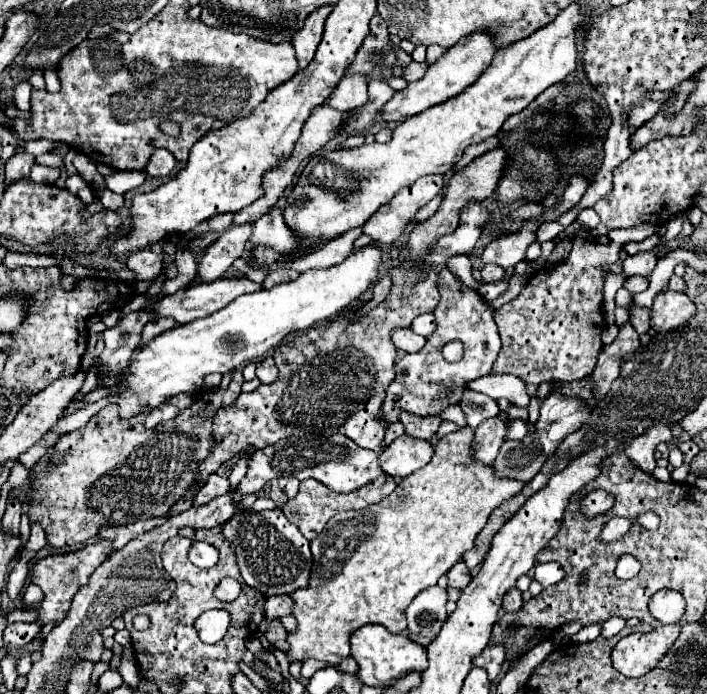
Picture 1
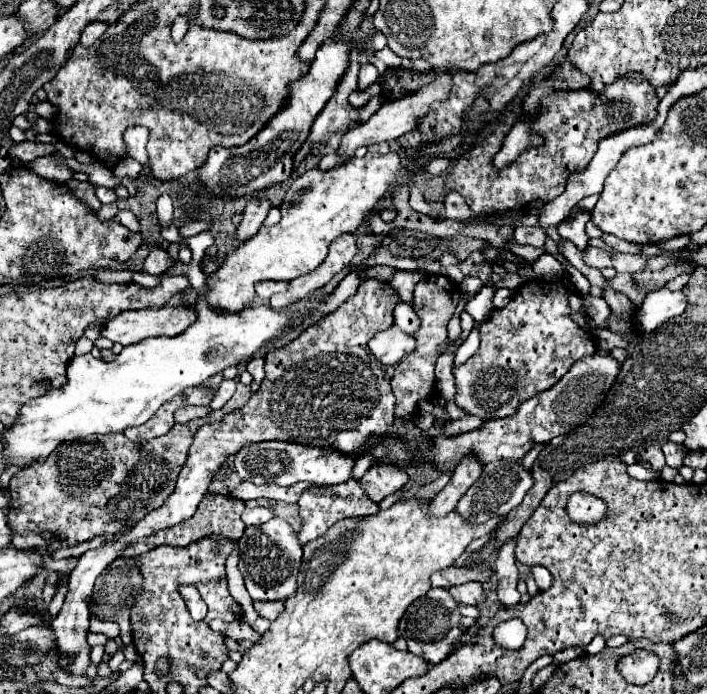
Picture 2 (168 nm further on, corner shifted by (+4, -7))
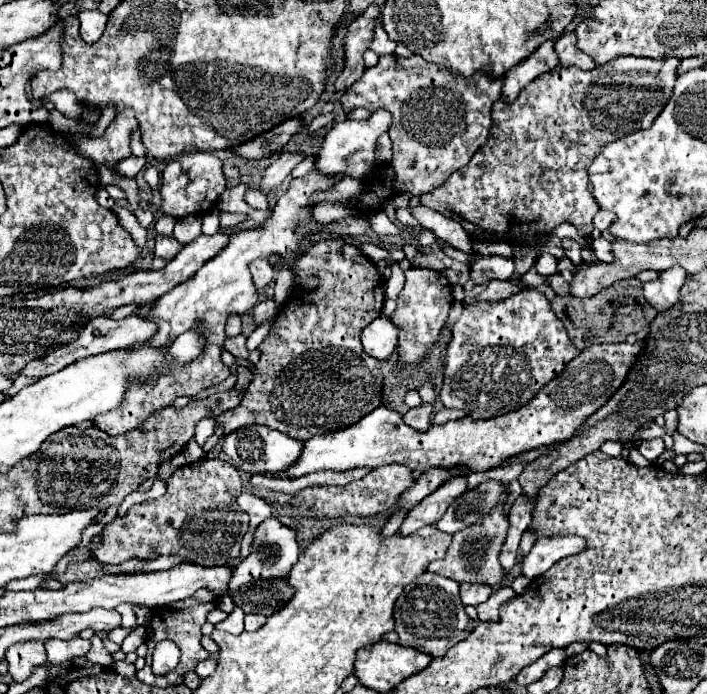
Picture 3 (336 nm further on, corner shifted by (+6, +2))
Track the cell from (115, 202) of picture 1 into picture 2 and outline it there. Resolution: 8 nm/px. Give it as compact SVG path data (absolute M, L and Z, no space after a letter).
M122 209L122 211L118 211L116 213L116 217L114 217L114 221L118 221L120 225L124 225L124 227L128 227L130 231L138 231L140 229L140 225L138 225L138 219L132 215L132 211L128 211L128 209Z

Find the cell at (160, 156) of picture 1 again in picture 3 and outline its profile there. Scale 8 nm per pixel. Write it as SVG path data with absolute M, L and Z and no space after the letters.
M130 110L116 116L116 120L106 128L104 136L88 138L80 134L68 134L66 138L74 144L76 152L84 158L94 160L98 166L110 168L120 174L116 164L130 156L130 132L138 128L138 122Z

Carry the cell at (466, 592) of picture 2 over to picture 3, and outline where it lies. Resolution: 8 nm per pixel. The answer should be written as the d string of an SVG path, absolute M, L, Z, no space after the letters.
M460 584L460 596L462 596L462 602L466 606L478 606L480 602L486 602L492 594L492 588L490 586L484 586L484 584Z

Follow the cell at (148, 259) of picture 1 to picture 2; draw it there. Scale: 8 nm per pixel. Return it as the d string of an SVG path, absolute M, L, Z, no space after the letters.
M154 249L148 253L148 257L144 259L142 271L146 273L154 273L154 275L162 275L174 261L168 259L168 253L164 249Z

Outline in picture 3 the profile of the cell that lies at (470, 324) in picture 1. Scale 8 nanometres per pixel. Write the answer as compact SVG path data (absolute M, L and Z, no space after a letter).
M410 268L404 274L406 274L406 284L398 296L396 310L388 318L392 318L392 324L400 328L398 336L400 360L412 366L418 364L424 358L426 350L438 340L438 334L442 330L442 316L448 316L452 306L452 294L448 278L442 272L426 268Z

